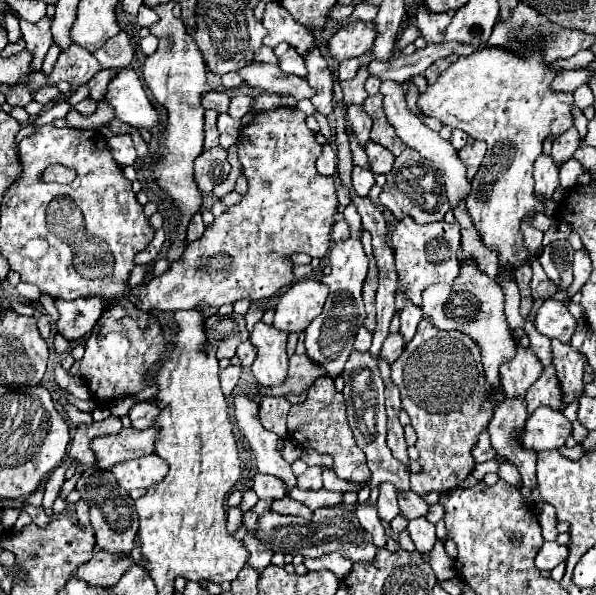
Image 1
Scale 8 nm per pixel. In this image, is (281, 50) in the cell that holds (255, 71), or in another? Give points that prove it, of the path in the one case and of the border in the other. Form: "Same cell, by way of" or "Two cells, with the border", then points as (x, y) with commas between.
Two cells, with the border (278, 66), (281, 68), (281, 71), (283, 73), (306, 78)

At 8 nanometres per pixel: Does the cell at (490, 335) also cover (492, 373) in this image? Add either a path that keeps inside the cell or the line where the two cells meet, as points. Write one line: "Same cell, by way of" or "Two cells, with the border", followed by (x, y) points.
Same cell, by way of (493, 354)

